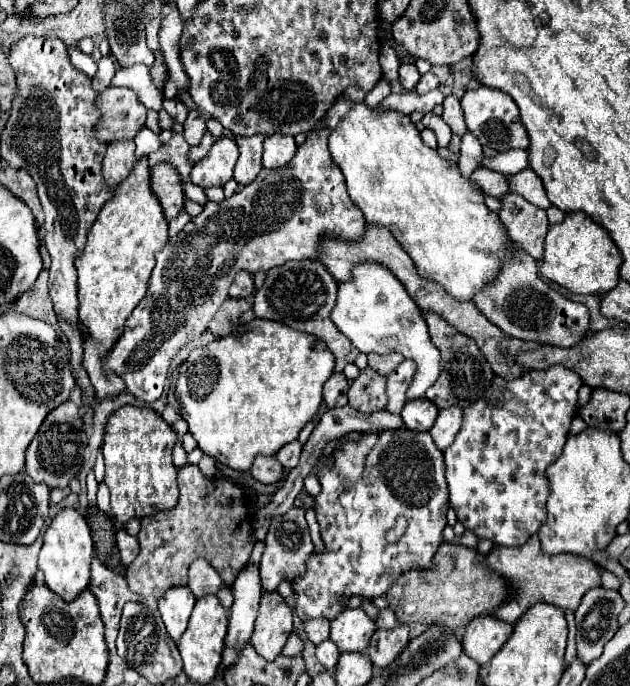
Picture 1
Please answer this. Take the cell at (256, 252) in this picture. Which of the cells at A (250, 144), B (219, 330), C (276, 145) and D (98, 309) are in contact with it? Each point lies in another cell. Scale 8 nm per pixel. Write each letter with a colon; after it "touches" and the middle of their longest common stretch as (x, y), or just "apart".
A: touches (255, 178)
B: touches (215, 313)
C: touches (285, 164)
D: touches (125, 322)

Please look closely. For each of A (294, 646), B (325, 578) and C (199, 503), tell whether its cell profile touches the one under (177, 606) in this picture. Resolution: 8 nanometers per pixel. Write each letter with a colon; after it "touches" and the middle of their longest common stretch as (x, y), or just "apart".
A: apart
B: apart
C: touches (169, 588)

